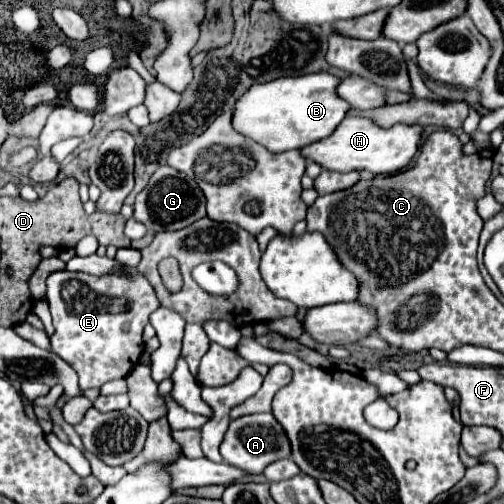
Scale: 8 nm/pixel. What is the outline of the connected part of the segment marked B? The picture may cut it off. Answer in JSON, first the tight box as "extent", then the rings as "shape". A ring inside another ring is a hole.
{"extent":[232,73,350,151],"shape":[[[310,73],[302,77],[280,77],[262,85],[252,85],[232,109],[232,125],[244,137],[270,151],[302,149],[328,137],[346,117],[350,105],[336,95],[338,77],[330,73]]]}

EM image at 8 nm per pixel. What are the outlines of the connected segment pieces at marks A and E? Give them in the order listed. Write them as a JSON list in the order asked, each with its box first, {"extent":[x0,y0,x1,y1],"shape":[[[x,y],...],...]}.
[{"extent":[220,413,290,473],"shape":[[[254,413],[254,415],[244,415],[234,421],[230,421],[230,427],[226,431],[226,437],[220,445],[222,459],[246,473],[262,473],[266,465],[288,459],[290,457],[290,441],[286,437],[286,431],[282,425],[278,425],[276,417],[272,413]]]},{"extent":[48,271,160,389],"shape":[[[56,271],[48,277],[48,305],[54,321],[54,335],[50,337],[52,351],[58,353],[66,363],[74,367],[74,371],[80,377],[80,389],[92,389],[100,387],[106,381],[124,379],[130,369],[138,365],[138,359],[144,351],[142,341],[142,329],[148,323],[148,317],[154,309],[160,307],[160,301],[152,289],[152,285],[142,277],[136,275],[132,281],[124,277],[92,277],[88,273],[70,273],[70,271]]]}]

